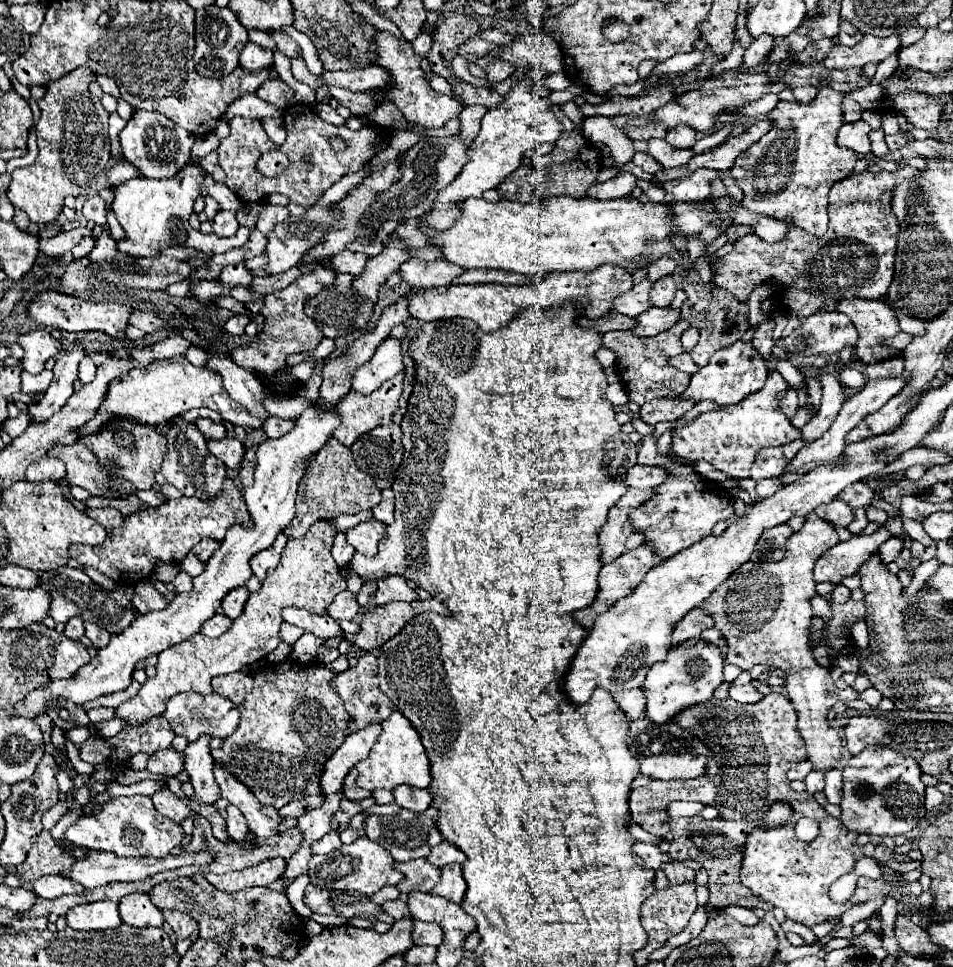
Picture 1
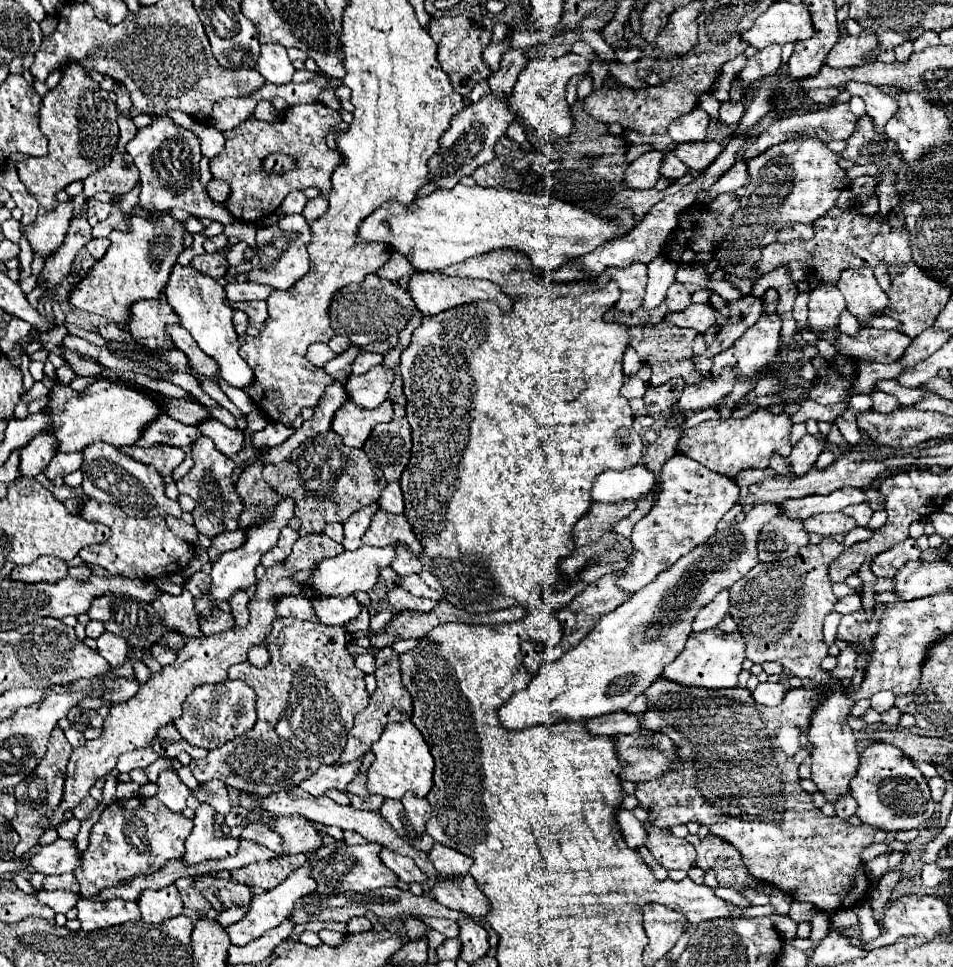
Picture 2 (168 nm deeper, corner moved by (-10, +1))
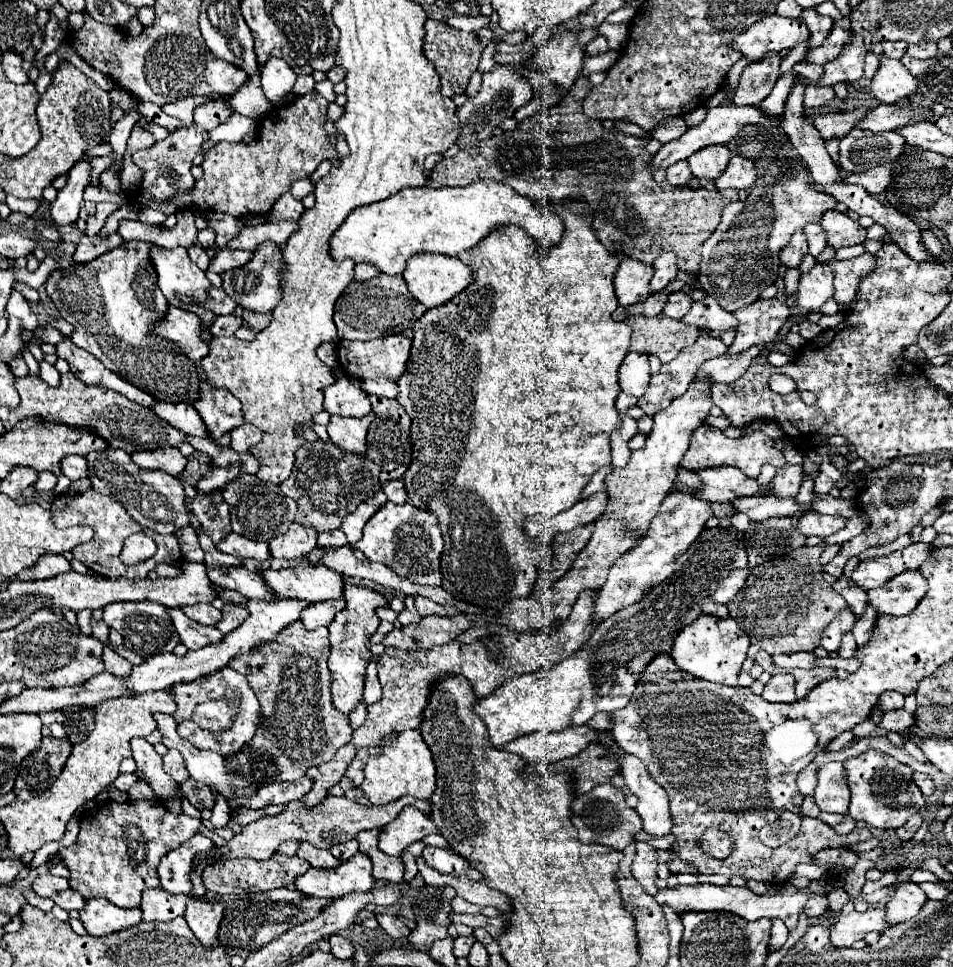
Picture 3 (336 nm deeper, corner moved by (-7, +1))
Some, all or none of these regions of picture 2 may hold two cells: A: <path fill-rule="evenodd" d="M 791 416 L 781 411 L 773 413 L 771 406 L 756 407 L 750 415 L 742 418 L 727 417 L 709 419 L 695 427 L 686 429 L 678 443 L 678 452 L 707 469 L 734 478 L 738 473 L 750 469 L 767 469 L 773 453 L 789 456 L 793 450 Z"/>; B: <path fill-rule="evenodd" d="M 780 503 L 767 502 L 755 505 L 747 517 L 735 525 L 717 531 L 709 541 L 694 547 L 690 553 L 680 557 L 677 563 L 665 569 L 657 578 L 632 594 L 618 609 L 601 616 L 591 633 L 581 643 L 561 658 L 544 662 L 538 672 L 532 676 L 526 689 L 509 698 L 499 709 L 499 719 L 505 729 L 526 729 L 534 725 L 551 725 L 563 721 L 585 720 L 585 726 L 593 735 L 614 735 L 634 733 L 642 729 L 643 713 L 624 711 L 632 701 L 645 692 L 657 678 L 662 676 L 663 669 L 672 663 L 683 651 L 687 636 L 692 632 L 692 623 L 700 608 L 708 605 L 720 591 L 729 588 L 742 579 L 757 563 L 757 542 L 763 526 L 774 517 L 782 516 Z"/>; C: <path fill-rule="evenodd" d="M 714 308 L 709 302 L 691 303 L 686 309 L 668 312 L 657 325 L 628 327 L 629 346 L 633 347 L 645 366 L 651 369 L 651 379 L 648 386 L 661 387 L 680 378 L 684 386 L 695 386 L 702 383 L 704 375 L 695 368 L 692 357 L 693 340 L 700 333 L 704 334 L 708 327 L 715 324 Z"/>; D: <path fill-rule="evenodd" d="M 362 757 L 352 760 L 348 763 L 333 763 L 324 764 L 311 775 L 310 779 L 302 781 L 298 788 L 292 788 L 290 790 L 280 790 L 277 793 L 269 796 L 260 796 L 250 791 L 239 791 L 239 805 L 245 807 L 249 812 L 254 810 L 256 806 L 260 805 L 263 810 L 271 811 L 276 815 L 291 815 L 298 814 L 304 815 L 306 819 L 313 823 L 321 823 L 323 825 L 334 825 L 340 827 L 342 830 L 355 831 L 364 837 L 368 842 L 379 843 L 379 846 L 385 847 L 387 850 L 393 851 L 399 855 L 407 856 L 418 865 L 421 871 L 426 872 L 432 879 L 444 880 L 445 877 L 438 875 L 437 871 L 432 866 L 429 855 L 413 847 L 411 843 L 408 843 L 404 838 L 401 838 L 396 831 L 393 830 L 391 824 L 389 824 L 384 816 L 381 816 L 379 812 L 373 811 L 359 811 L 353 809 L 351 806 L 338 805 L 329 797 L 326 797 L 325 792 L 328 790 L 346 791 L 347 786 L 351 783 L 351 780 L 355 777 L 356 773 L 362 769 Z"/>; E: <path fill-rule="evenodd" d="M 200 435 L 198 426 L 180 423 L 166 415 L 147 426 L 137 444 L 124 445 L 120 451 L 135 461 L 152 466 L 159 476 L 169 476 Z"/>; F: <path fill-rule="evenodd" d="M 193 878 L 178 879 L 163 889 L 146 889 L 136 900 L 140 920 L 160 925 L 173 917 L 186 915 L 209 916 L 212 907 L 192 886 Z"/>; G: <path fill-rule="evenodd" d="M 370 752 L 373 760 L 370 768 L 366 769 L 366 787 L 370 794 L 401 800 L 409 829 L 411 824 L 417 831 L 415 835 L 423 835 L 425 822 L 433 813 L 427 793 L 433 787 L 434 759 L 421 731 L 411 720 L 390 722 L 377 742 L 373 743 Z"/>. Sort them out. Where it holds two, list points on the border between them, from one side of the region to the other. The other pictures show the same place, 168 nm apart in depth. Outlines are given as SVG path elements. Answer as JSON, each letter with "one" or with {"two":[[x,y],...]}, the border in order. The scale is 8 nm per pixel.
{"A":"one","B":{"two":[[623,710],[608,711],[585,720]]},"C":{"two":[[663,321],[680,327],[691,327],[699,333]]},"D":{"two":[[298,788],[300,787],[314,796],[323,794]]},"E":{"two":[[135,444],[151,446],[163,443],[186,449]]},"F":{"two":[[174,883],[182,901],[184,913]]},"G":{"two":[[426,797],[408,791],[401,799]]}}

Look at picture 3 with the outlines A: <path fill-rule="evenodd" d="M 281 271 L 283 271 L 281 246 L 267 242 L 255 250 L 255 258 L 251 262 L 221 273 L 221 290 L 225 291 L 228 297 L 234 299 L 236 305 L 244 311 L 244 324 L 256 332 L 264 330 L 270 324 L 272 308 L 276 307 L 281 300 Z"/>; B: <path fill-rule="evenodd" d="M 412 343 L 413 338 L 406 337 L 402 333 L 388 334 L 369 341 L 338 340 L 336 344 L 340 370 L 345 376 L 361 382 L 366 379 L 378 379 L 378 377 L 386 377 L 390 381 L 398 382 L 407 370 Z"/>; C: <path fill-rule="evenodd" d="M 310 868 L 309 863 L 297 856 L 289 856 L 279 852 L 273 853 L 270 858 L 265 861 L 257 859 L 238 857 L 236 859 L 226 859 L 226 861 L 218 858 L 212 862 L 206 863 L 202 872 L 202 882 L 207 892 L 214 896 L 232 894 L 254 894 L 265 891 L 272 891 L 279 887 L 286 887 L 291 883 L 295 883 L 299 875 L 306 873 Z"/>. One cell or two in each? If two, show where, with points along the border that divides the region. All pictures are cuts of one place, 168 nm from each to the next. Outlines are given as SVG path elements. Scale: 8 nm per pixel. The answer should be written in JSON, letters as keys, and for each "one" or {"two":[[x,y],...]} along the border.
{"A":{"two":[[244,311],[246,309],[251,313],[270,311]]},"B":"one","C":"one"}

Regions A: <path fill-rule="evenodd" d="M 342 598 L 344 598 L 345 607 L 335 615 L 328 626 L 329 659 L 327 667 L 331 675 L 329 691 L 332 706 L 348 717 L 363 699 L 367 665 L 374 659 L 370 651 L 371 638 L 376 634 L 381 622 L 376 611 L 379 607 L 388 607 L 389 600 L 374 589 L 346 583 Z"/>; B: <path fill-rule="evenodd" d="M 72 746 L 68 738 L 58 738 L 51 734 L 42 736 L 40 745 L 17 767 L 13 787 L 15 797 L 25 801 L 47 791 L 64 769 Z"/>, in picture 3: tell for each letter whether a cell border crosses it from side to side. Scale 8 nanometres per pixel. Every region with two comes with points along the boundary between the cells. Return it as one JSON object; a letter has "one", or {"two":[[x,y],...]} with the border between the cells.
{"A":"one","B":"one"}

